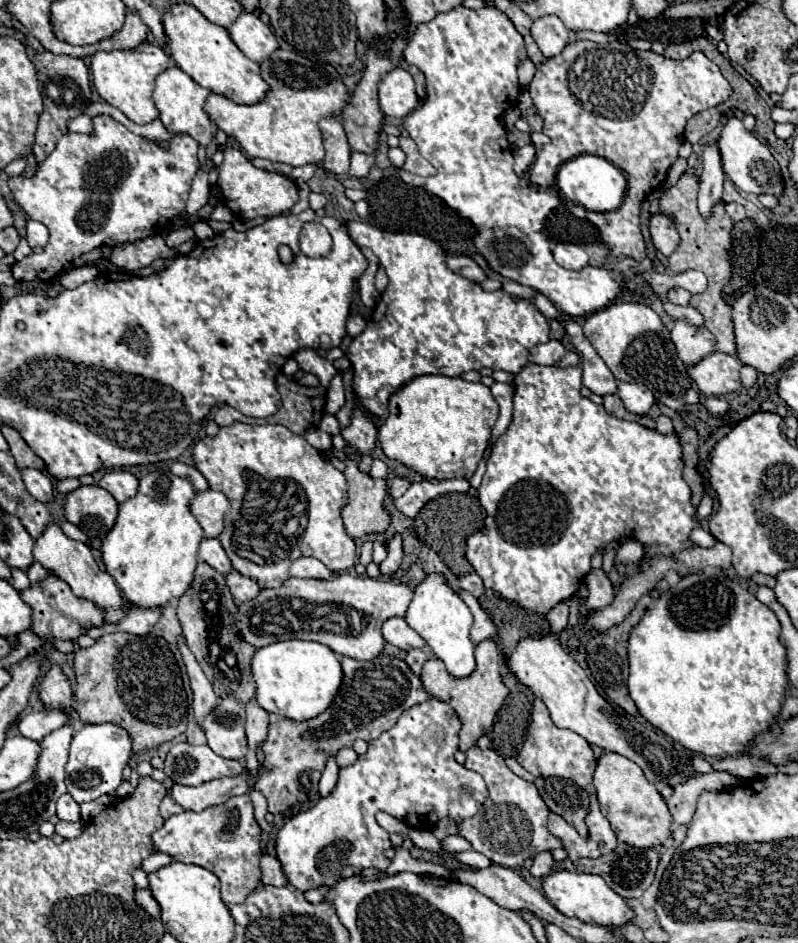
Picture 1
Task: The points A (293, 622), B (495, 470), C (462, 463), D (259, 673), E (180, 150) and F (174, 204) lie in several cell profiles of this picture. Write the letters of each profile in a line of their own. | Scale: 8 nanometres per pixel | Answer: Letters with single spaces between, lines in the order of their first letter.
A
B
C
D
E F

